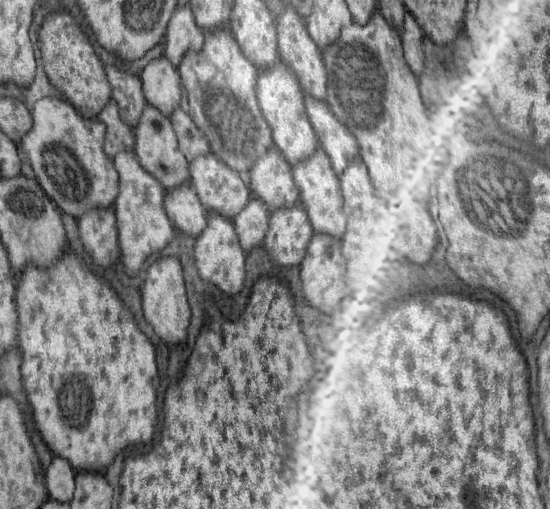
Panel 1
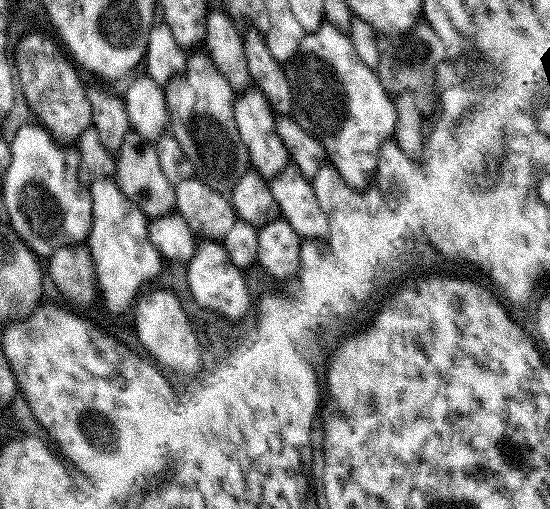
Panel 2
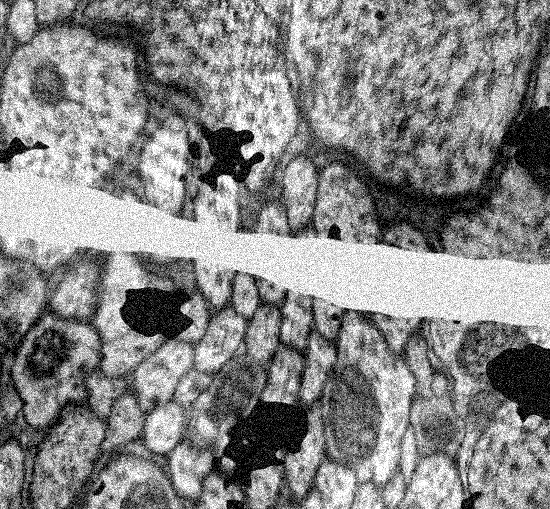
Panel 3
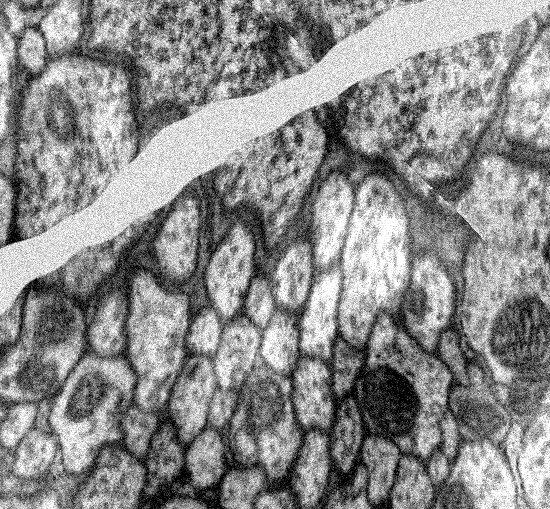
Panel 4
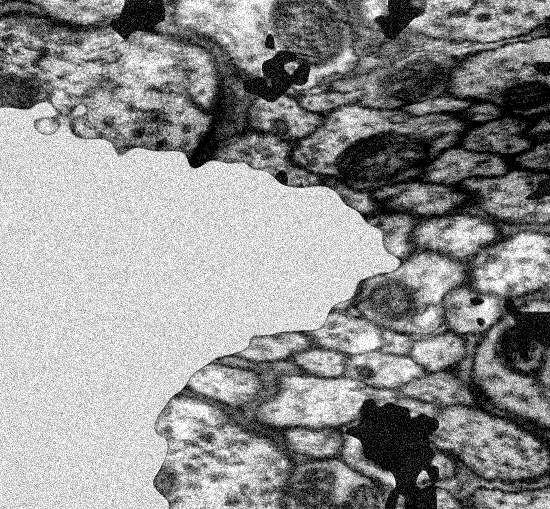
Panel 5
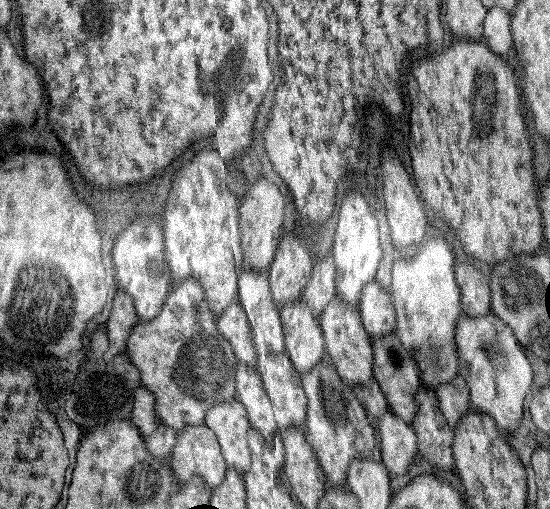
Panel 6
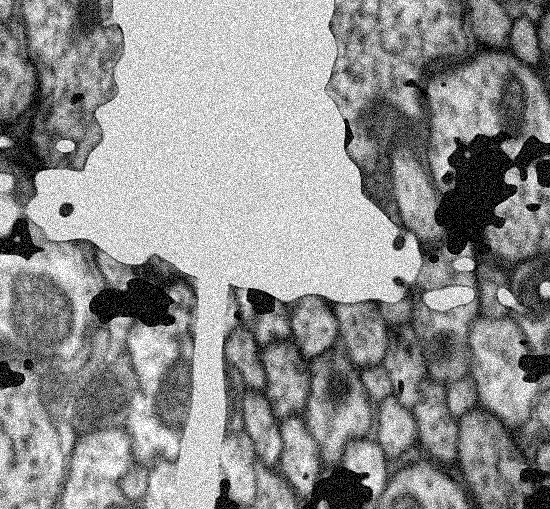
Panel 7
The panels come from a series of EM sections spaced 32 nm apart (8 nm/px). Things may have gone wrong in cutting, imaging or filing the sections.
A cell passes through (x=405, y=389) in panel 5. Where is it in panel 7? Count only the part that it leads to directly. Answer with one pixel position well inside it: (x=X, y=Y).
(x=437, y=430)

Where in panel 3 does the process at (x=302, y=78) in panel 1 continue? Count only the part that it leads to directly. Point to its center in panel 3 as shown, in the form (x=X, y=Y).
(x=303, y=457)

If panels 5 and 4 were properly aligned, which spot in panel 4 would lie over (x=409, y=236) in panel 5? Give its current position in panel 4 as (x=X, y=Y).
(x=314, y=424)

